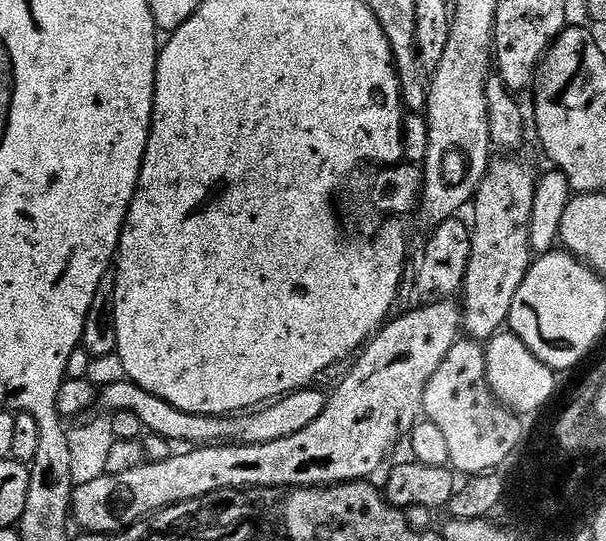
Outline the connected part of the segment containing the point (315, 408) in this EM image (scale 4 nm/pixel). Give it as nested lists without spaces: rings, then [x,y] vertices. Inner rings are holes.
[[[122,382],[111,383],[104,391],[102,388],[101,407],[103,403],[107,413],[117,411],[134,413],[137,417],[141,417],[144,432],[151,434],[152,431],[159,439],[168,439],[171,443],[183,443],[179,445],[190,445],[192,448],[212,445],[248,447],[249,445],[265,445],[269,441],[281,441],[281,437],[293,437],[293,433],[301,433],[301,429],[306,429],[309,425],[313,425],[313,421],[317,421],[317,417],[321,417],[321,413],[325,413],[325,405],[329,398],[326,390],[324,392],[315,391],[316,388],[310,386],[303,388],[301,391],[292,391],[290,395],[282,396],[266,405],[260,406],[258,409],[233,415],[198,415],[197,413],[185,413],[181,409],[169,405],[169,401],[161,401],[161,397],[150,395],[145,389],[141,389],[133,382]]]

